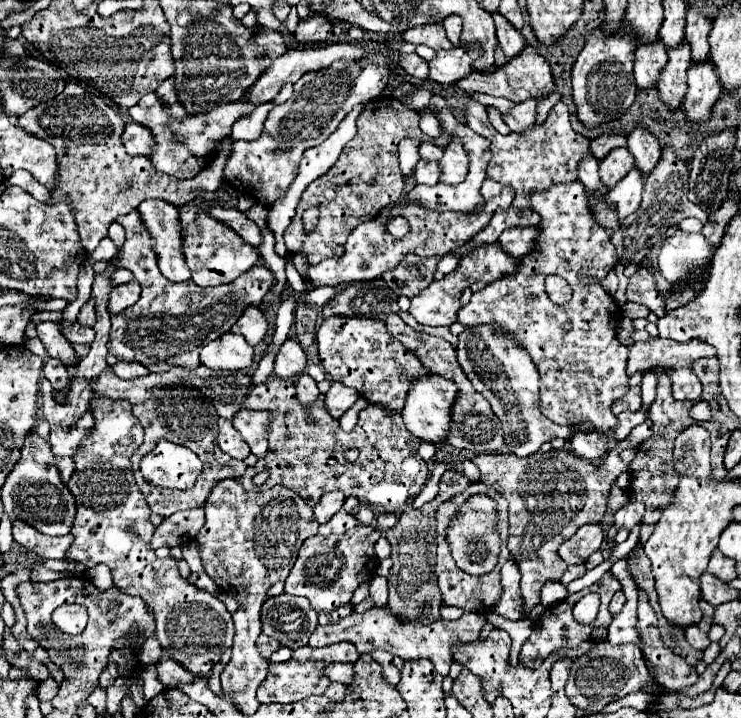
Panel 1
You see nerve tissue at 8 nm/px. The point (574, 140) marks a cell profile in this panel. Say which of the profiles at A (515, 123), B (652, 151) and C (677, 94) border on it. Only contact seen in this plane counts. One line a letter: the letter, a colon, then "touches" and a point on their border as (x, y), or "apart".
A: touches (523, 129)
B: apart
C: apart

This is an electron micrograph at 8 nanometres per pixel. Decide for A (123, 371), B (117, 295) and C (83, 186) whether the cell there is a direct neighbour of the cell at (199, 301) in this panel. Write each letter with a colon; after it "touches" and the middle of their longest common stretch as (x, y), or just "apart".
A: touches (137, 362)
B: touches (135, 301)
C: touches (126, 214)

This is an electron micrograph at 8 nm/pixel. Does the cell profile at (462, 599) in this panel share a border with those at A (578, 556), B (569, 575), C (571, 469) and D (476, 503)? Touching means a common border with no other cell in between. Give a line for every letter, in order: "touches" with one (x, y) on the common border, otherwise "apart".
A: apart
B: apart
C: touches (500, 493)
D: touches (454, 559)

